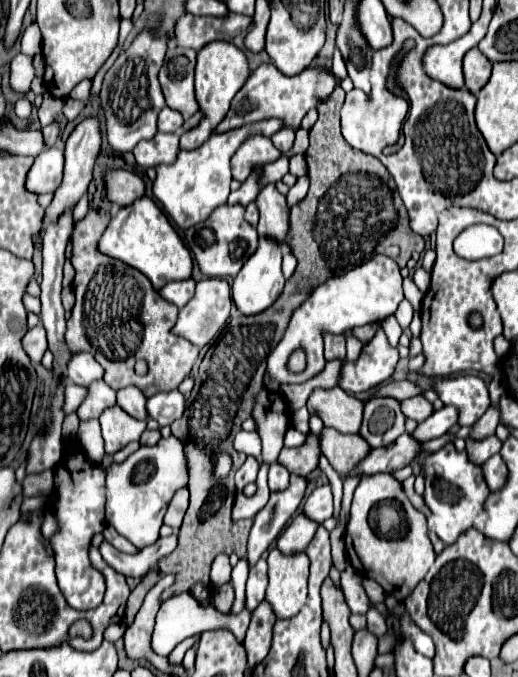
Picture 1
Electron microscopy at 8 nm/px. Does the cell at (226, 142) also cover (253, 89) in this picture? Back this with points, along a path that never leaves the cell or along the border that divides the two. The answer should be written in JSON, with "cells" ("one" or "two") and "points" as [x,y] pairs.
{"cells":"two","points":[[215,133],[247,127],[248,124],[259,123],[259,121],[272,118],[282,119],[286,126]]}

